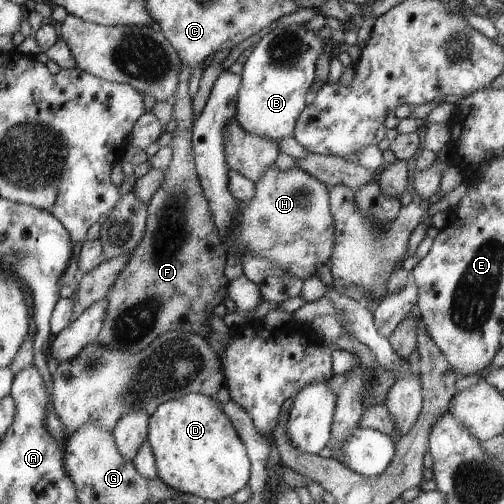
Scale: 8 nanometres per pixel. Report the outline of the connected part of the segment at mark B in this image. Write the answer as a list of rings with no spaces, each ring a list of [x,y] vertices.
[[[304,24],[277,27],[244,55],[235,119],[247,133],[274,140],[294,136],[299,116],[310,101],[314,66],[322,53],[317,34],[318,30],[307,30]]]

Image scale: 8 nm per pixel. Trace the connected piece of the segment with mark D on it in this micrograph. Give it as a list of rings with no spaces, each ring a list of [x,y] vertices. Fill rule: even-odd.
[[[188,393],[160,404],[150,416],[147,440],[155,456],[158,478],[178,492],[218,502],[248,484],[247,447],[218,402],[200,393]]]

